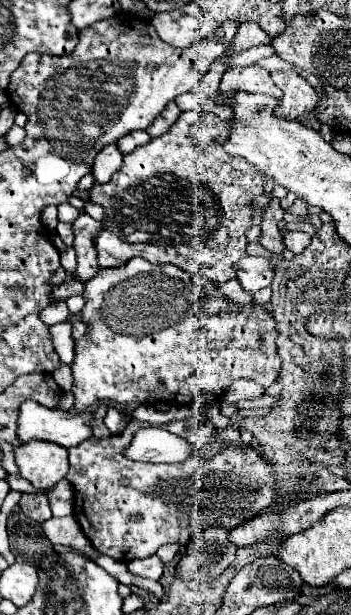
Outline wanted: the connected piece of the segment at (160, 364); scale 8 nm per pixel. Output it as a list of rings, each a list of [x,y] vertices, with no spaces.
[[[133,257],[123,269],[99,269],[93,279],[85,283],[83,291],[85,307],[81,309],[81,321],[87,325],[85,337],[75,341],[75,357],[71,363],[73,371],[73,387],[71,393],[75,397],[75,409],[85,411],[87,407],[95,405],[97,401],[111,401],[117,405],[149,405],[149,403],[173,403],[173,405],[185,405],[185,403],[217,403],[223,395],[223,391],[231,385],[235,379],[251,379],[265,389],[271,387],[281,371],[281,357],[277,355],[277,329],[275,329],[275,319],[260,305],[254,305],[254,313],[248,312],[248,306],[229,303],[227,299],[219,297],[217,285],[211,285],[211,281],[203,277],[195,277],[191,273],[179,271],[175,265],[151,265],[149,261],[143,261],[141,257]]]

